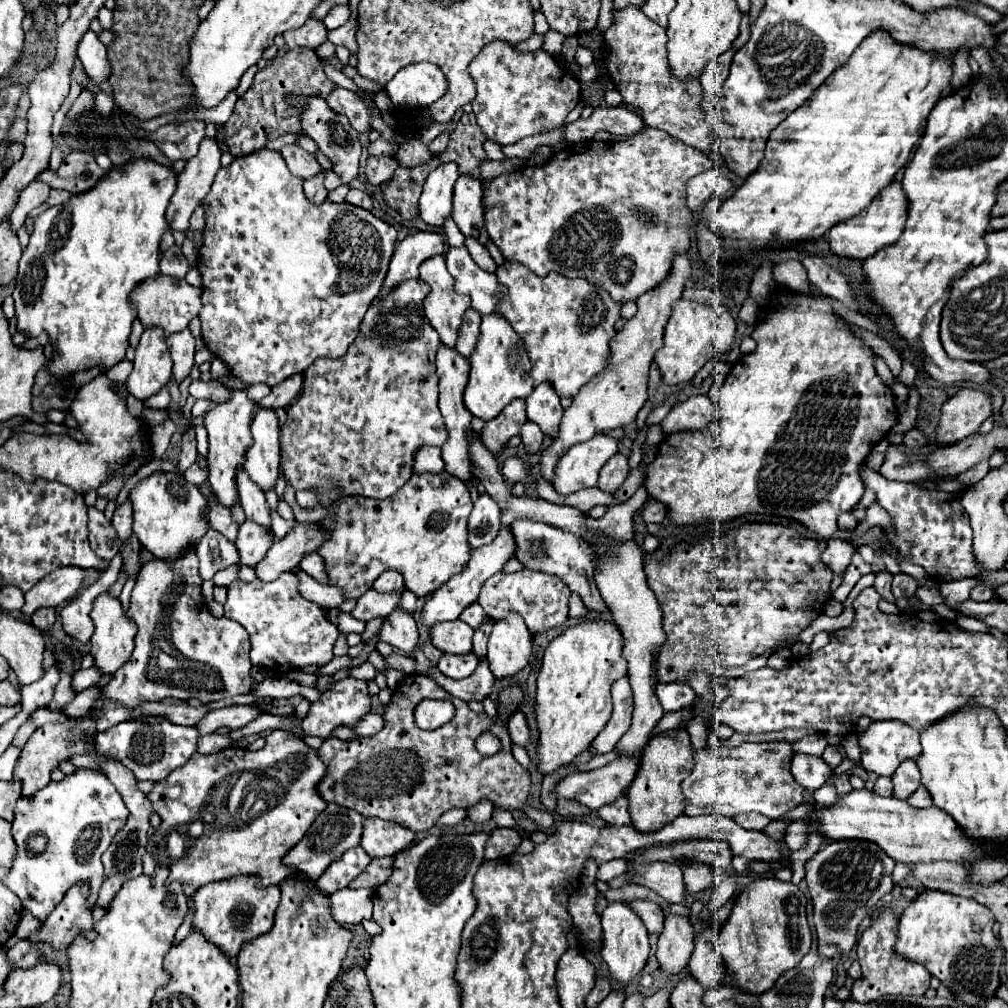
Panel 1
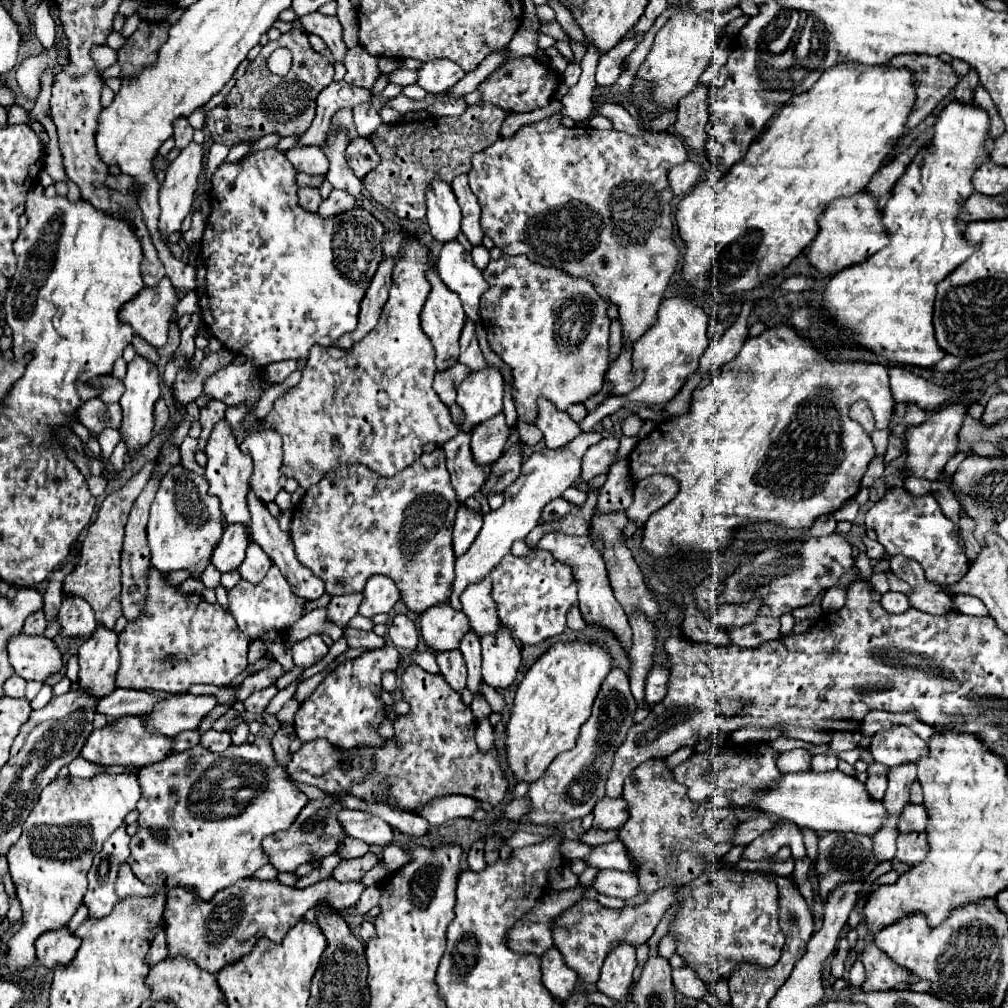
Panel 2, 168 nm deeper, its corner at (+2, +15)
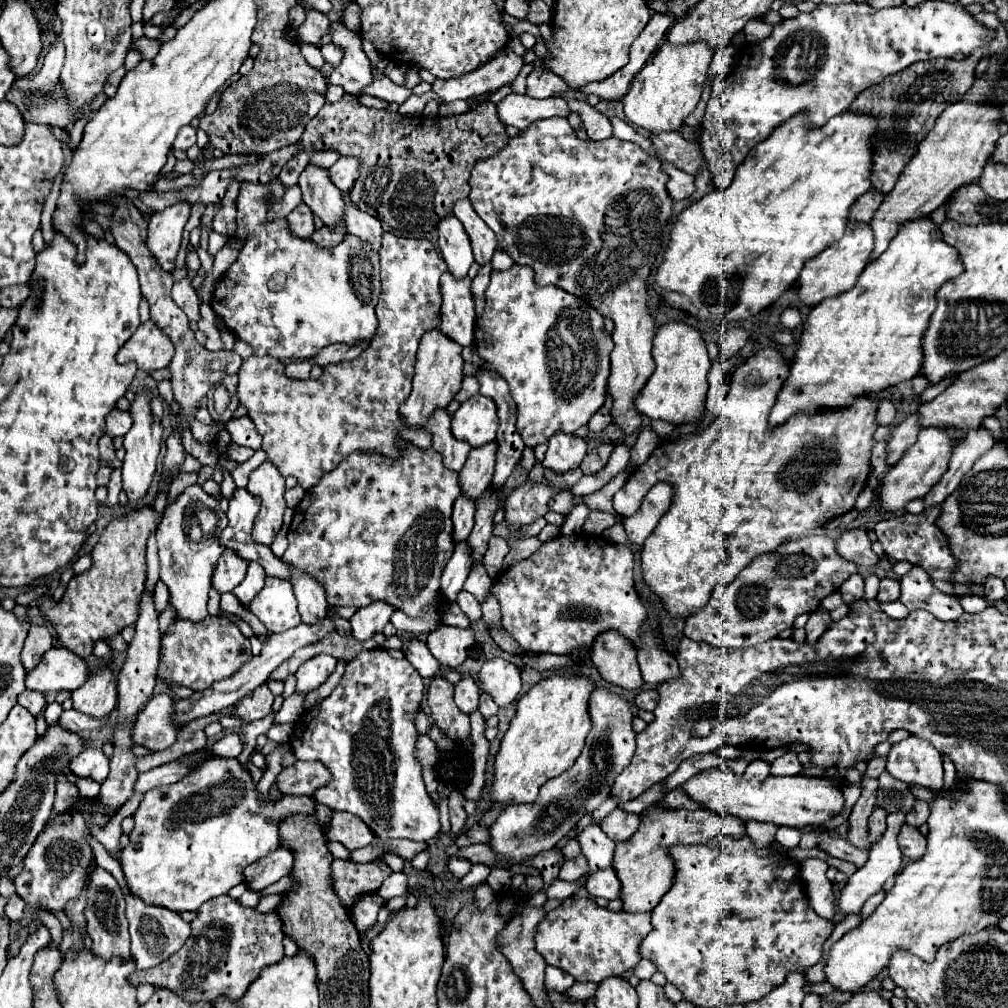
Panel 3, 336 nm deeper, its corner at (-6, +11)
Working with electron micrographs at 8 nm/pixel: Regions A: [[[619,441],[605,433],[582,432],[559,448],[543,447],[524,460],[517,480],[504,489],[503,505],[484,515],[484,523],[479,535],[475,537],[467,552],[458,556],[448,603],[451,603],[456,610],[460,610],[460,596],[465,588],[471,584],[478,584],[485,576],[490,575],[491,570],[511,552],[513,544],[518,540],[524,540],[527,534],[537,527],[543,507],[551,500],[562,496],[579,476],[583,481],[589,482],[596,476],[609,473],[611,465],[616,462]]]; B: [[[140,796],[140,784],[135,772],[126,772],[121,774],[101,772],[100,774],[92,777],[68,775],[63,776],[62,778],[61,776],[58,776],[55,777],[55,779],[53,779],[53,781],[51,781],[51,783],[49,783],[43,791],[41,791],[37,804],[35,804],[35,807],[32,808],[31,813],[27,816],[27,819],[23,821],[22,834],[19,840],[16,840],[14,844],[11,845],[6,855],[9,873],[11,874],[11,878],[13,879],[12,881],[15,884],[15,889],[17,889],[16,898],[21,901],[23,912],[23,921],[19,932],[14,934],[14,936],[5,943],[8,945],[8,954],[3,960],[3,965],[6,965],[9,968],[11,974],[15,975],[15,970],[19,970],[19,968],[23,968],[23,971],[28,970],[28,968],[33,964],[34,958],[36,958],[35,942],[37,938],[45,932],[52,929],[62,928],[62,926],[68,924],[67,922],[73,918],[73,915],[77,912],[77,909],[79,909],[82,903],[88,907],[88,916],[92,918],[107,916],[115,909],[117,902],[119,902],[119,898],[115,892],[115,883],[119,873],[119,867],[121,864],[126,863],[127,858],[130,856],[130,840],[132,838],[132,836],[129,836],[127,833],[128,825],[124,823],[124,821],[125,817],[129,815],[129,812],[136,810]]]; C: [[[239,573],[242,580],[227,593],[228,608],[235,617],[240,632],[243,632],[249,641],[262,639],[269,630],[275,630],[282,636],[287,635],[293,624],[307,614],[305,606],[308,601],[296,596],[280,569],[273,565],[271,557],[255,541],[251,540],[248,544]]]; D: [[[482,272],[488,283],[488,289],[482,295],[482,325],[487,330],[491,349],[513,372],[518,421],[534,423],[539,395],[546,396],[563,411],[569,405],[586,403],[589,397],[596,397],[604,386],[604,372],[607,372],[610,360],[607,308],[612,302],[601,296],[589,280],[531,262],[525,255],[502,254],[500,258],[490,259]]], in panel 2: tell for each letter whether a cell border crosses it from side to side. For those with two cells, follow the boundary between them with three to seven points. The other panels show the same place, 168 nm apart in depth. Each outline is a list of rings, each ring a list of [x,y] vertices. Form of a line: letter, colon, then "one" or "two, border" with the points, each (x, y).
A: two, border (605, 434), (602, 439), (592, 444), (582, 455), (580, 476)
B: two, border (123, 823), (104, 840), (92, 859), (87, 872), (87, 888), (82, 898), (83, 902)
C: two, border (272, 564), (260, 581), (252, 583), (247, 579), (242, 580)
D: one

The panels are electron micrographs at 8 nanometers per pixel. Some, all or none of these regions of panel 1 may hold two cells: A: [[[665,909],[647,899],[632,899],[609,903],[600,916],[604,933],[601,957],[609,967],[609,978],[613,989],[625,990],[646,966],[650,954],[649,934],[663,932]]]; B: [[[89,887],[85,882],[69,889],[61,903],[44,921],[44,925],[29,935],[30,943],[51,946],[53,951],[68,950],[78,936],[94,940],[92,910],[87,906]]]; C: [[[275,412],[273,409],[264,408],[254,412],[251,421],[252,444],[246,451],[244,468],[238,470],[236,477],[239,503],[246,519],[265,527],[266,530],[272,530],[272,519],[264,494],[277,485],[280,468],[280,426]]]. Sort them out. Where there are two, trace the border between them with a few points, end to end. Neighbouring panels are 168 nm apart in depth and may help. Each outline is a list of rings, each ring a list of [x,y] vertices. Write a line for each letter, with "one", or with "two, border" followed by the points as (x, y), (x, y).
A: two, border (626, 902), (639, 917), (648, 934)
B: one
C: two, border (244, 468), (248, 476), (264, 493)

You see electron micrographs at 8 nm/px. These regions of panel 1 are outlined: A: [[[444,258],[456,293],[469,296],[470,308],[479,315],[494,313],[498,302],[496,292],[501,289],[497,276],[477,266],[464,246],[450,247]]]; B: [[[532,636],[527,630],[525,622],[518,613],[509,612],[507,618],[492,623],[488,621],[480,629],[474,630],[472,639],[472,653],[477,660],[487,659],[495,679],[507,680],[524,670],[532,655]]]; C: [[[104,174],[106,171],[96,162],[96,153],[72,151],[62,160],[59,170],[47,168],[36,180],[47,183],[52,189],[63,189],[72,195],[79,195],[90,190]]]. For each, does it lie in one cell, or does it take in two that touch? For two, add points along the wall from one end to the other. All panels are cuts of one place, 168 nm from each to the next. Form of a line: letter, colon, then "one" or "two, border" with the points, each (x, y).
A: one
B: two, border (493, 623), (487, 637), (486, 657)
C: one

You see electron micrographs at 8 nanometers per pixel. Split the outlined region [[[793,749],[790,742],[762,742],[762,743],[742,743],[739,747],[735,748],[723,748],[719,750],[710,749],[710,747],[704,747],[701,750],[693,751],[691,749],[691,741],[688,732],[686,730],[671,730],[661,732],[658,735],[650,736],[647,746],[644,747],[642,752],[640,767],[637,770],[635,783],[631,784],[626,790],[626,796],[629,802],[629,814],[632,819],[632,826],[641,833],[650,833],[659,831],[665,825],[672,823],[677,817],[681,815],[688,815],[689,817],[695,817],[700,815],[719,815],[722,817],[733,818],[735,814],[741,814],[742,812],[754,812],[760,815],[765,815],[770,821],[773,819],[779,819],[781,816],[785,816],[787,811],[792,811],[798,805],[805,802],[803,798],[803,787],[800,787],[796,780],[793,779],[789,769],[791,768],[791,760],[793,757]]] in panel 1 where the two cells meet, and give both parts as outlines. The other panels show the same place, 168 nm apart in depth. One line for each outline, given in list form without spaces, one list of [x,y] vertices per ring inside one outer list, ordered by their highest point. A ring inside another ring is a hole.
[[[676,729],[650,736],[642,752],[635,783],[626,790],[632,826],[637,831],[641,833],[659,831],[684,814],[686,798],[680,786],[693,769],[693,753],[686,730]]]
[[[762,742],[742,743],[739,747],[723,748],[719,750],[704,747],[694,751],[694,766],[689,776],[681,782],[681,792],[685,795],[686,806],[684,815],[695,817],[700,815],[719,815],[733,818],[735,814],[742,812],[754,812],[765,815],[770,821],[785,816],[787,811],[792,811],[798,805],[805,802],[803,787],[800,787],[793,779],[789,769],[793,757],[793,749],[790,742]]]

